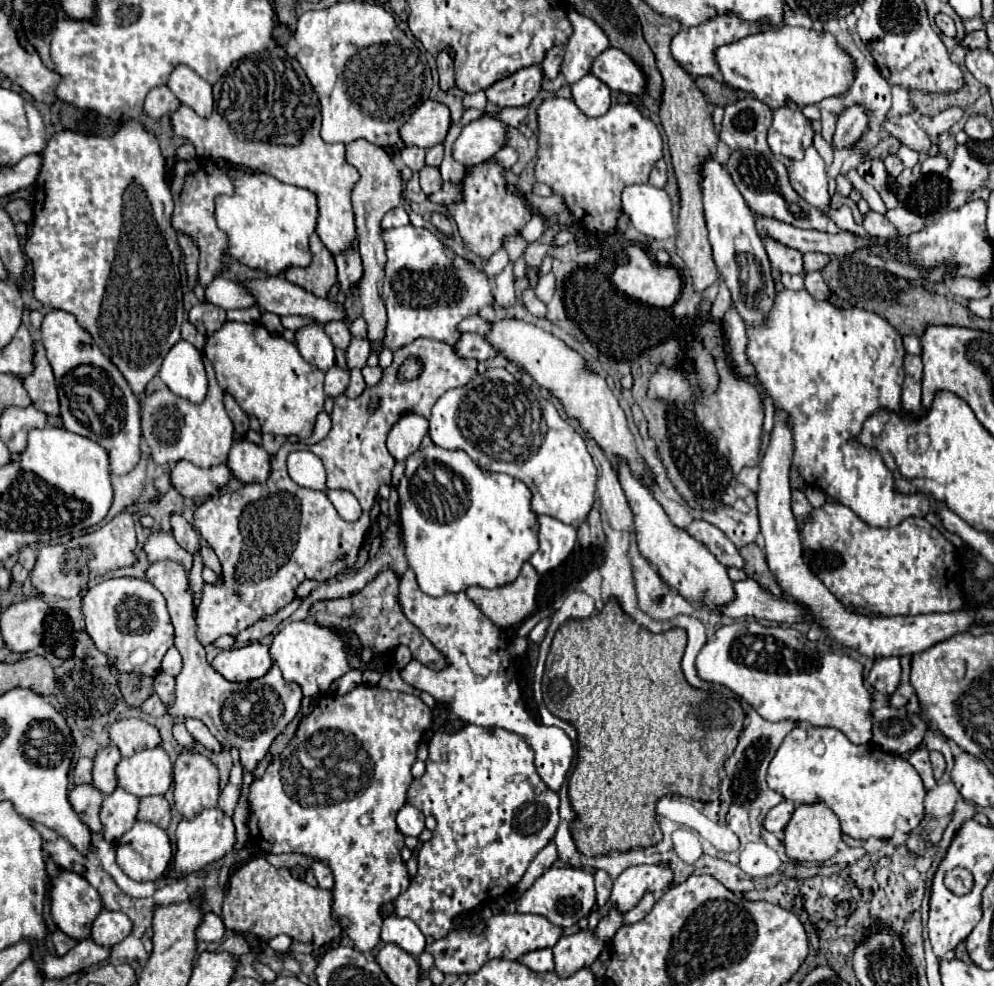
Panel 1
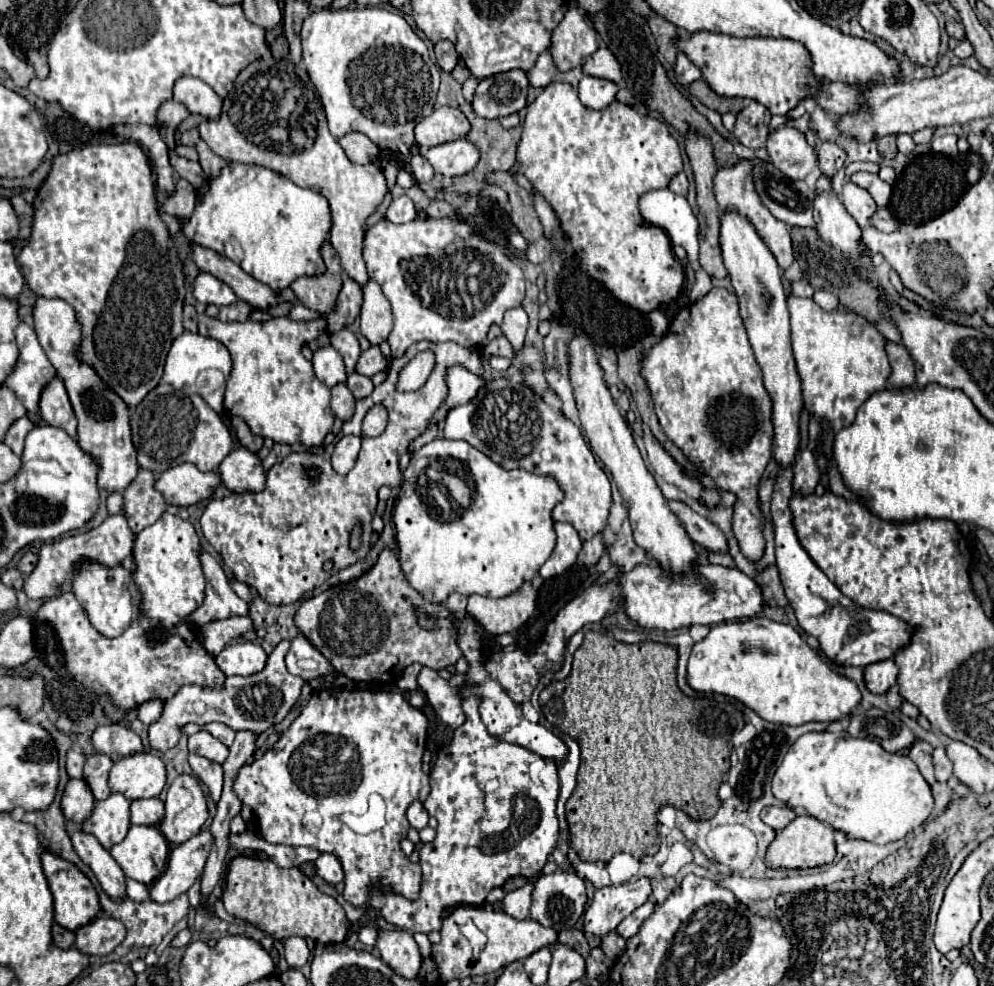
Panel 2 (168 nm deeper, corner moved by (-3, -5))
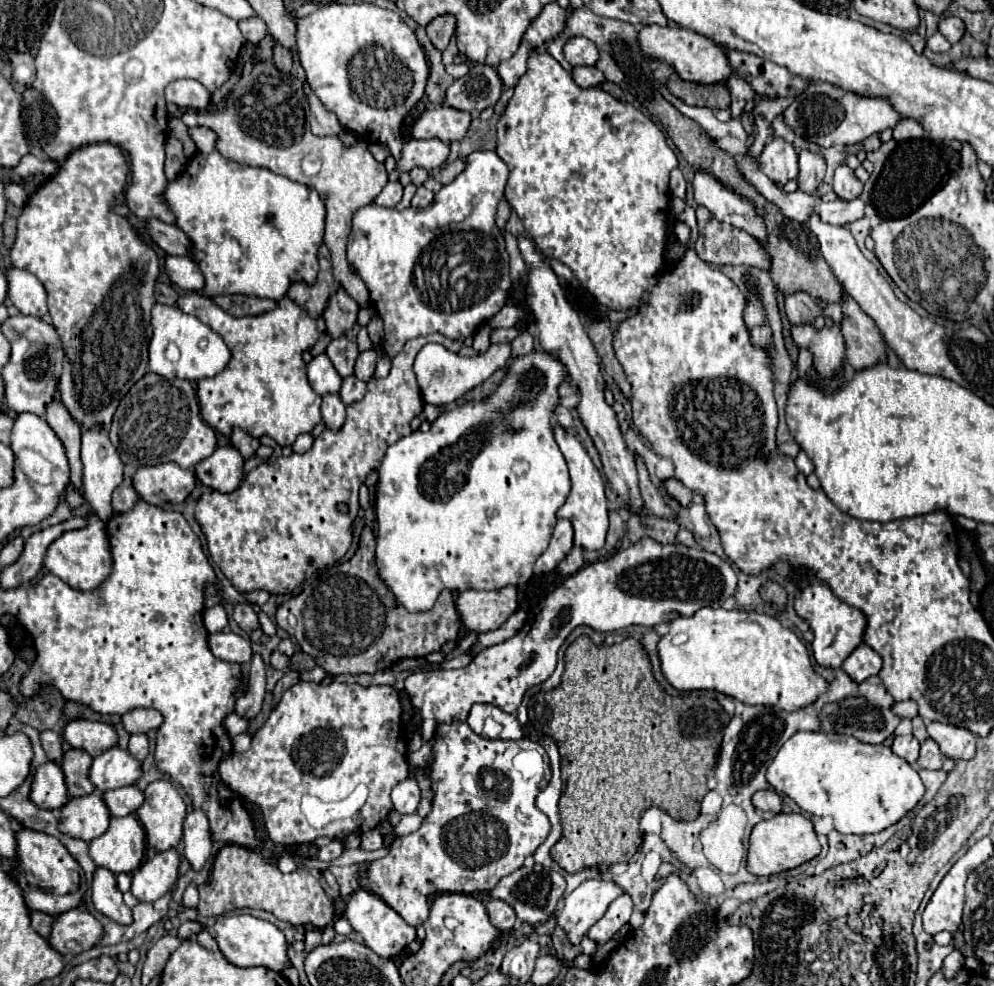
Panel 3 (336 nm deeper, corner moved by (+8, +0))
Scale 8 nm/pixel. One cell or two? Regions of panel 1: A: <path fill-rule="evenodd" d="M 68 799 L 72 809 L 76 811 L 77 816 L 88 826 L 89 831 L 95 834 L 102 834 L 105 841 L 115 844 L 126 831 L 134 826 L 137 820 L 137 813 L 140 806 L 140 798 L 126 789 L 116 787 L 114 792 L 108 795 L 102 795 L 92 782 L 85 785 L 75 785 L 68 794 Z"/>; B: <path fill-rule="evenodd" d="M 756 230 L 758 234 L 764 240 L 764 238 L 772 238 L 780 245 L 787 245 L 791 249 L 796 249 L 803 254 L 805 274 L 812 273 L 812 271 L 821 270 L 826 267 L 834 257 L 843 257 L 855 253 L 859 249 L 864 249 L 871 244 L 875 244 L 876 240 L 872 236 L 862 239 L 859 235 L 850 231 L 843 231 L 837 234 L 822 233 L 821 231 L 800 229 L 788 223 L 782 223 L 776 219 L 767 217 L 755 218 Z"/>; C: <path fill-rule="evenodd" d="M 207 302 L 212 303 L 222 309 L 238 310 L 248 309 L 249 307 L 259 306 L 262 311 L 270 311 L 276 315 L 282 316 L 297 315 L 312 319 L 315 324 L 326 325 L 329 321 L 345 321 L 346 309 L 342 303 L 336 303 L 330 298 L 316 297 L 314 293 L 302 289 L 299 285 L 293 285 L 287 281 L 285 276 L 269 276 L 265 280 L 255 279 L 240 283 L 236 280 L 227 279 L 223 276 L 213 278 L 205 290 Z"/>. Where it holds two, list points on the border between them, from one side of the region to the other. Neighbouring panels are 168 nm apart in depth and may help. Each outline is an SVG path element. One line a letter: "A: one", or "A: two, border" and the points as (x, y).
A: two, border (105, 795), (99, 810), (99, 819), (102, 826), (101, 833)
B: two, border (803, 254), (816, 251), (830, 254), (833, 257)
C: two, border (242, 283), (251, 294), (258, 305)

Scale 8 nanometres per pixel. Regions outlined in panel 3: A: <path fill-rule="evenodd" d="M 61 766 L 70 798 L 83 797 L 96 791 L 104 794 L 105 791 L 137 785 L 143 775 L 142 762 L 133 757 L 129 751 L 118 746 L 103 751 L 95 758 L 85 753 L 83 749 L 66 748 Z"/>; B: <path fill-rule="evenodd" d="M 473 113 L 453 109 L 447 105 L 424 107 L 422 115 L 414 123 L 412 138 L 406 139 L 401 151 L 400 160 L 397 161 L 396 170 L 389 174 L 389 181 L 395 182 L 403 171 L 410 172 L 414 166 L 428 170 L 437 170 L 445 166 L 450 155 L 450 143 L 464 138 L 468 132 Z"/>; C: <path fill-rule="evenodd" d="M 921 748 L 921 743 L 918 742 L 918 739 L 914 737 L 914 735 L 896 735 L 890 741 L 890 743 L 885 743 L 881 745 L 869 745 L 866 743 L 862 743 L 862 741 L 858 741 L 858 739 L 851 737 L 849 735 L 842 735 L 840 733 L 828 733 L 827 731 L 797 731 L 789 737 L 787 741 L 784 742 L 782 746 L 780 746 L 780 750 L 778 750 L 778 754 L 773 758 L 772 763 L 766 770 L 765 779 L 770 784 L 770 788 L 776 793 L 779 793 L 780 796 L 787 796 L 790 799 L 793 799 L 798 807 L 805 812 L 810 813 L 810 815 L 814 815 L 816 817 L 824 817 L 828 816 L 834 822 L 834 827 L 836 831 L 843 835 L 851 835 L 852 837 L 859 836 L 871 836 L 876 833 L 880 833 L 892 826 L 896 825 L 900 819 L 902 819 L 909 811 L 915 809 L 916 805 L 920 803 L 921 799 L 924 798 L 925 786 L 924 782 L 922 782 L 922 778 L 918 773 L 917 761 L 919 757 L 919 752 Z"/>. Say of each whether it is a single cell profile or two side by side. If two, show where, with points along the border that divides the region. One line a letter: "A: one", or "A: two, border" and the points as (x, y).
A: two, border (93, 758), (88, 774), (89, 780), (96, 790)
B: two, border (412, 138), (436, 137), (449, 143)
C: two, border (889, 744), (893, 752), (916, 767)

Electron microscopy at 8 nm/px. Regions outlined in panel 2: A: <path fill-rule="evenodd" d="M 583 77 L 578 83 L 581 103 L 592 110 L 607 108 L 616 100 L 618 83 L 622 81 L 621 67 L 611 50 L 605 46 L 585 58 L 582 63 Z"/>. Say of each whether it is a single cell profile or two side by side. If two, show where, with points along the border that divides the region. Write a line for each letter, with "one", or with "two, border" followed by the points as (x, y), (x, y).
A: two, border (583, 74), (603, 77), (617, 83)

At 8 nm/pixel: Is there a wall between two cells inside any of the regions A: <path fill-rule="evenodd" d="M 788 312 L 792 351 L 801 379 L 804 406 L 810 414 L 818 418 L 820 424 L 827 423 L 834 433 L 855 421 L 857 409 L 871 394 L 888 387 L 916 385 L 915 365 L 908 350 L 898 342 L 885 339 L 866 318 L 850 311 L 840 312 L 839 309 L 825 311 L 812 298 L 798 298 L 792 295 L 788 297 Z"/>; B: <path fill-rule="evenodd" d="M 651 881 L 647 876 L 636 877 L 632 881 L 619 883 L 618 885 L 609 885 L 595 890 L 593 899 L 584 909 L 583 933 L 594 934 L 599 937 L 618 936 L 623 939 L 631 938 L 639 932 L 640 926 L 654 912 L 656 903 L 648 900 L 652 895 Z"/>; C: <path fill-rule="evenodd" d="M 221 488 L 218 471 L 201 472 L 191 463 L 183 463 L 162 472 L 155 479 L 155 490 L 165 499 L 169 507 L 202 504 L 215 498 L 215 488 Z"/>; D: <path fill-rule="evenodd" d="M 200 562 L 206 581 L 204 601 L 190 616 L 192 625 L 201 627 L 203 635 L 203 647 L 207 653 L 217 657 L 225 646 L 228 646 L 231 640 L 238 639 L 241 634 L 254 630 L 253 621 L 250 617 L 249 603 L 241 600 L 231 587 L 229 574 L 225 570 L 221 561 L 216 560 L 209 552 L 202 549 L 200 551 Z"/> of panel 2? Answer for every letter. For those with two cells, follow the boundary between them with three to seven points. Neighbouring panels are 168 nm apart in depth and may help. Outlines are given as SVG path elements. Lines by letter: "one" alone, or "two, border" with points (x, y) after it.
A: two, border (886, 339), (883, 346), (890, 366), (890, 374), (886, 379), (888, 386)
B: two, border (647, 898), (614, 928), (613, 933)
C: one
D: two, border (249, 617), (232, 615), (223, 619), (209, 621), (201, 627)

